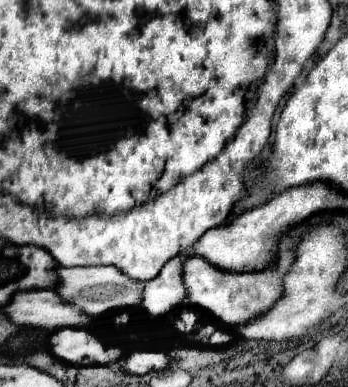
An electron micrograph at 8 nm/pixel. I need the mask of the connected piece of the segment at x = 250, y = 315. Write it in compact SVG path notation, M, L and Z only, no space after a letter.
M298 226L292 228L280 246L280 260L276 268L264 270L264 272L254 272L254 274L232 274L232 272L224 272L218 270L214 266L210 266L206 260L202 258L190 258L184 264L184 284L190 292L190 302L208 310L210 314L214 314L216 318L224 320L226 324L246 324L258 316L262 316L264 312L268 312L278 298L282 298L284 294L284 276L286 270L292 268L294 258L296 258L296 244L300 242L302 232L298 232Z

